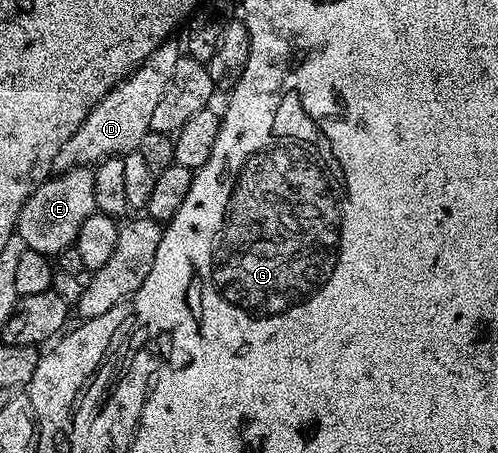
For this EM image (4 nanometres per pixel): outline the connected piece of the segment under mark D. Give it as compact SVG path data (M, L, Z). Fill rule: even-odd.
M167 40L157 46L133 72L115 84L95 106L87 112L86 118L80 124L77 132L64 142L64 148L54 161L59 171L69 170L72 166L93 167L105 158L125 156L137 151L138 145L144 136L150 133L152 124L152 111L156 104L160 104L160 96L170 83L172 71L176 69L176 60L180 56L180 46L174 40Z

